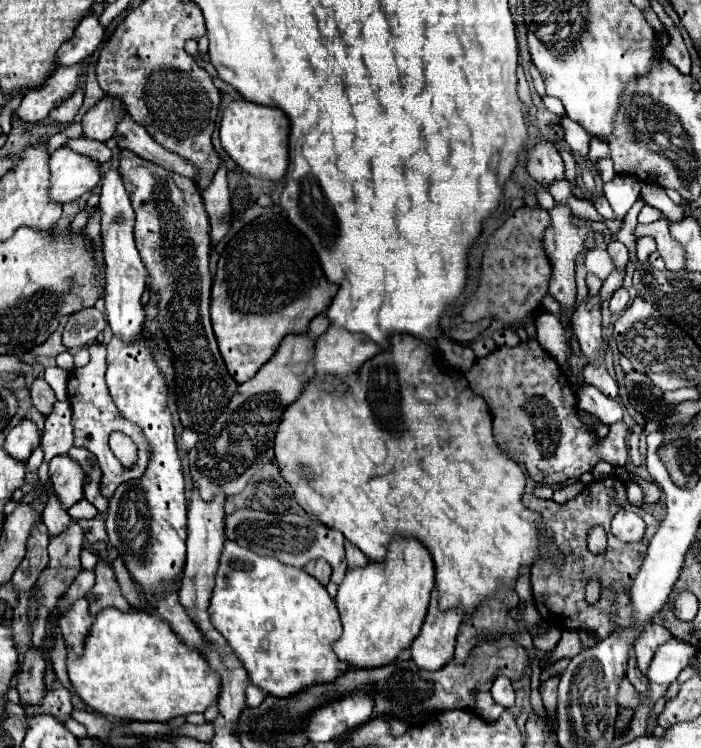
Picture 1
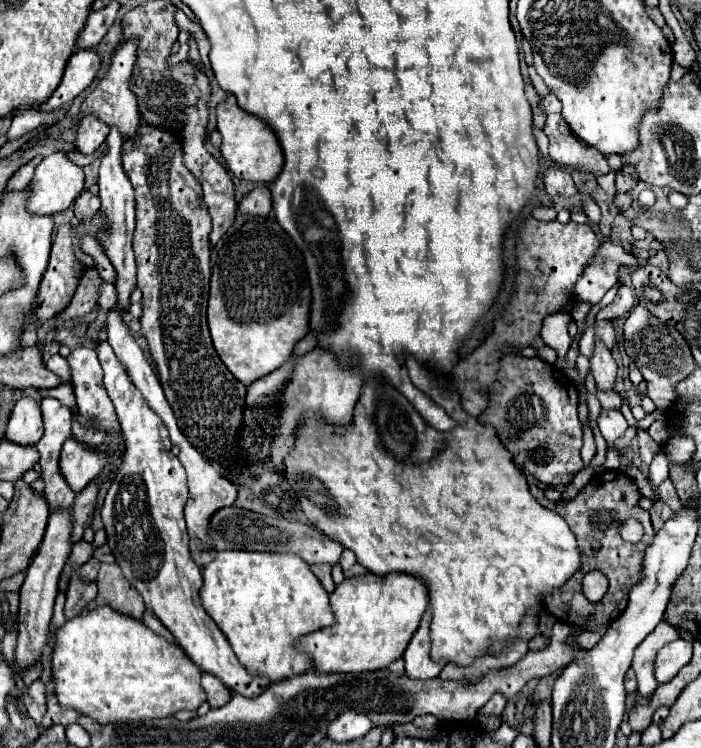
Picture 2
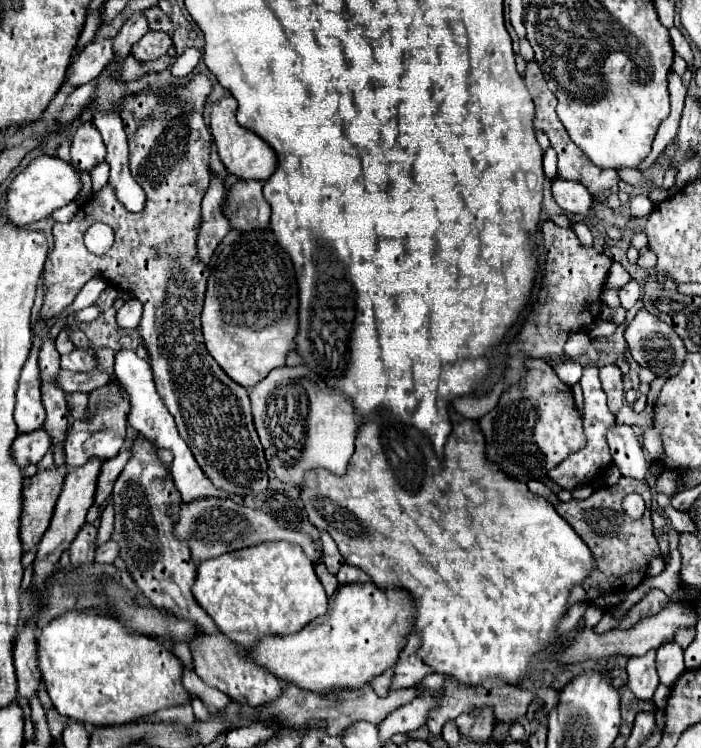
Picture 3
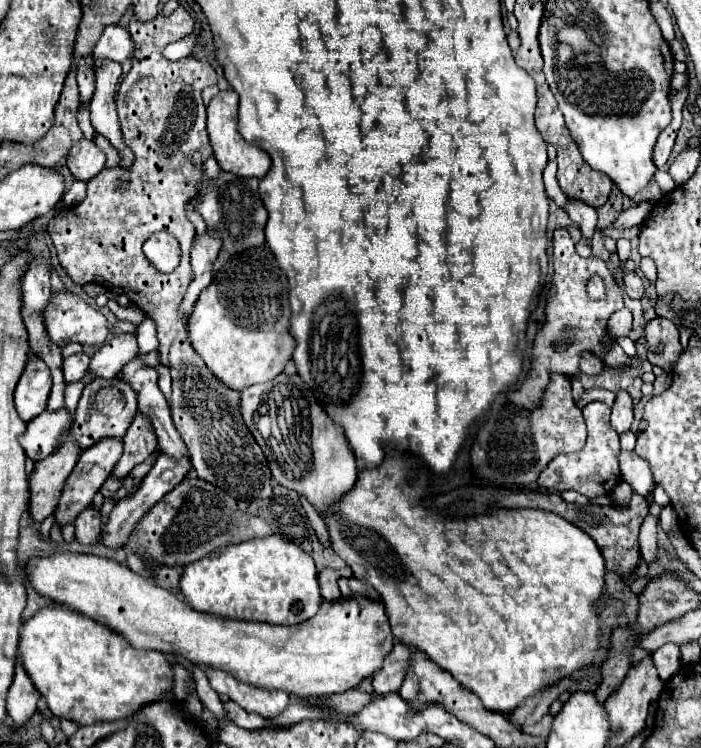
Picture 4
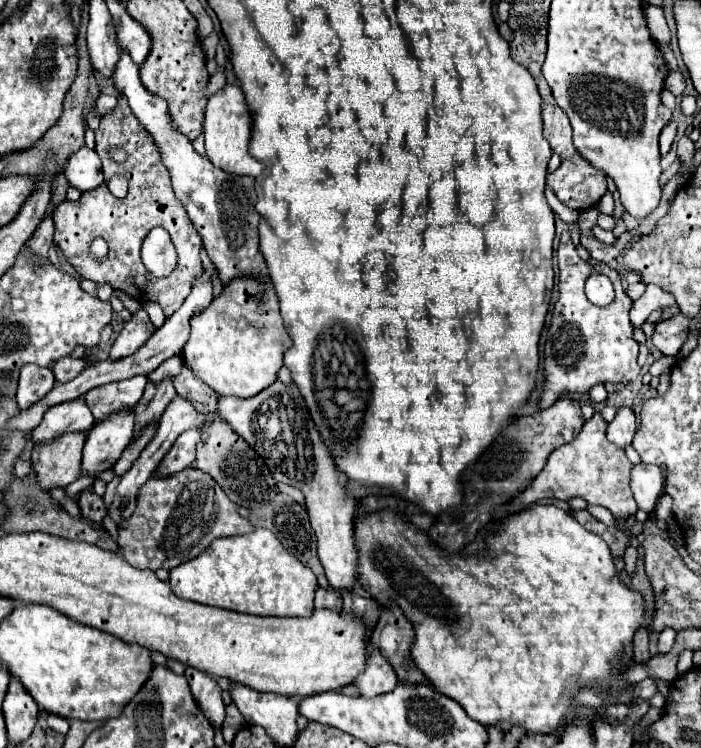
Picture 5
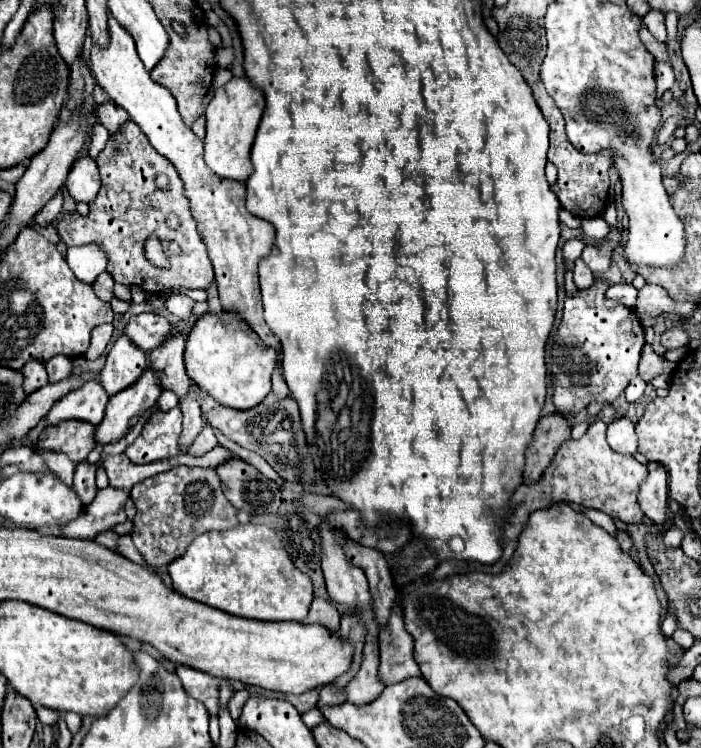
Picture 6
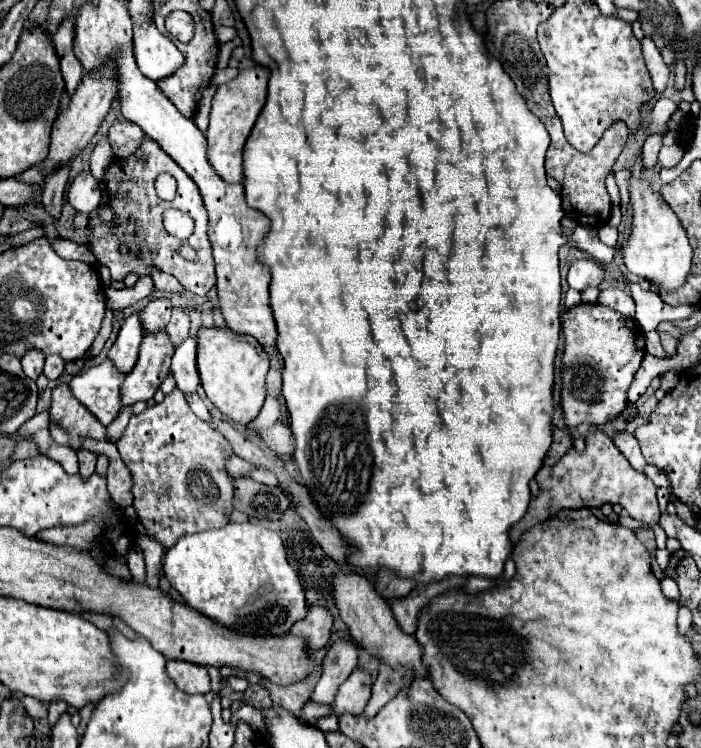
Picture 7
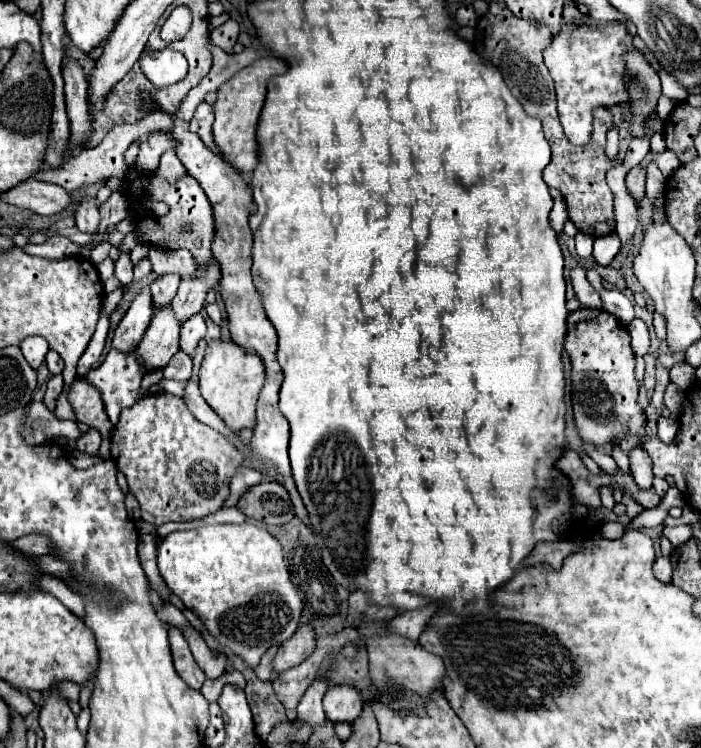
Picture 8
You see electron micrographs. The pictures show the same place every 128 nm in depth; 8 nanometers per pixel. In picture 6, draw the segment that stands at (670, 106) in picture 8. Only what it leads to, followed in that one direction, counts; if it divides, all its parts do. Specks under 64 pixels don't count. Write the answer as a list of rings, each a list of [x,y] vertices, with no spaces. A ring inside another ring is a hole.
[[[648,12],[644,18],[646,28],[652,32],[652,36],[658,42],[666,42],[666,28],[664,28],[664,16],[660,12]],[[656,60],[654,74],[656,74],[656,82],[658,82],[658,96],[662,96],[674,84],[674,70],[672,70],[672,66],[668,62]]]

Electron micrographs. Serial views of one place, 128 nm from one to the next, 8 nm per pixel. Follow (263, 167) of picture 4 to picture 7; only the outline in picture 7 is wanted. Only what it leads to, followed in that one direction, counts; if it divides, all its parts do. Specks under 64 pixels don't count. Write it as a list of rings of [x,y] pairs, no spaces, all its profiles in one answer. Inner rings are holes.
[[[252,66],[246,70],[240,70],[240,74],[218,86],[218,92],[212,100],[210,110],[210,126],[206,130],[208,140],[208,158],[212,168],[220,178],[226,182],[242,182],[244,180],[244,164],[242,164],[242,152],[246,138],[250,136],[250,130],[266,102],[266,84],[270,78],[270,70],[264,66]]]

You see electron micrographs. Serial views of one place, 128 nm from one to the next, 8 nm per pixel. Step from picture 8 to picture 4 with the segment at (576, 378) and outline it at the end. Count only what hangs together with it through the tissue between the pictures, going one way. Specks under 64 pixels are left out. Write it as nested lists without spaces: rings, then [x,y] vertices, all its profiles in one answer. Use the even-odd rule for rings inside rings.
[[[558,228],[554,232],[554,276],[552,276],[552,288],[546,304],[546,324],[538,332],[534,340],[534,358],[532,358],[532,370],[528,372],[526,382],[520,390],[512,392],[510,398],[526,408],[536,410],[542,406],[544,392],[550,384],[550,374],[562,374],[562,376],[578,376],[580,374],[580,358],[582,352],[592,352],[598,356],[606,368],[632,368],[638,366],[638,356],[628,356],[618,342],[612,342],[610,346],[604,344],[604,336],[608,332],[608,318],[612,312],[624,308],[624,296],[622,288],[608,270],[606,262],[602,258],[590,256],[582,258],[574,250],[574,242],[566,228]],[[592,274],[598,274],[606,280],[608,296],[606,300],[594,302],[586,294],[586,282]]]

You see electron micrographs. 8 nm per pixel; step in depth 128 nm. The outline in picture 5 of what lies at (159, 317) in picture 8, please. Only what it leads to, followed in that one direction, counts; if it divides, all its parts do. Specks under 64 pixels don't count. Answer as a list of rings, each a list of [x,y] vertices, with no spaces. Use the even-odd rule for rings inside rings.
[[[124,408],[122,412],[114,412],[94,424],[84,444],[84,474],[98,476],[102,470],[110,468],[120,458],[122,450],[130,444],[134,436],[134,416],[136,414],[132,408]]]

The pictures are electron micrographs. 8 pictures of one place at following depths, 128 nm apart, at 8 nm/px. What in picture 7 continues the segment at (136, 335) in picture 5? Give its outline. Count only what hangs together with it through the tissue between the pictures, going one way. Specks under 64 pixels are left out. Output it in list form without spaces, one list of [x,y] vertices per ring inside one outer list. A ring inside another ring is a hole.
[[[154,298],[148,306],[140,312],[142,326],[146,332],[158,332],[170,320],[170,300],[168,298]]]

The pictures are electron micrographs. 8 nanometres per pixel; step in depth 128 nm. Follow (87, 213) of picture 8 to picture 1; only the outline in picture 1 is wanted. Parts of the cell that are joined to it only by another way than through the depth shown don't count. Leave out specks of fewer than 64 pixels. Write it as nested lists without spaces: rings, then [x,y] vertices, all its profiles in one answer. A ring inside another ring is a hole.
[[[104,96],[82,118],[84,138],[98,140],[98,142],[110,140],[118,120],[122,118],[122,114],[126,114],[126,106],[114,96]]]

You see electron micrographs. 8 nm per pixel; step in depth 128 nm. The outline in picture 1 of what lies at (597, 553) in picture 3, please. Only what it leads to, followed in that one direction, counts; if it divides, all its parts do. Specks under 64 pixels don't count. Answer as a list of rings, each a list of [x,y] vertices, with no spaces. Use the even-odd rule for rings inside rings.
[[[612,474],[602,480],[590,482],[576,498],[568,500],[566,504],[556,504],[554,500],[540,500],[534,494],[524,494],[524,504],[536,512],[540,512],[548,524],[548,534],[556,540],[558,548],[566,556],[566,564],[562,570],[550,568],[550,564],[536,564],[532,568],[532,592],[534,592],[534,604],[540,612],[542,620],[548,626],[560,628],[560,630],[576,630],[576,632],[592,632],[598,638],[608,636],[614,626],[624,626],[630,620],[630,606],[624,606],[624,590],[628,594],[630,584],[642,564],[642,554],[648,548],[648,542],[652,538],[652,528],[656,526],[656,518],[648,512],[640,510],[642,520],[646,522],[646,536],[644,540],[636,544],[624,544],[610,532],[610,520],[618,510],[636,510],[628,498],[626,498],[626,482],[620,480],[620,476]],[[592,526],[602,526],[608,534],[608,548],[604,554],[590,554],[586,548],[586,538]],[[598,576],[602,582],[602,596],[600,602],[588,604],[584,600],[584,586],[588,578]]]

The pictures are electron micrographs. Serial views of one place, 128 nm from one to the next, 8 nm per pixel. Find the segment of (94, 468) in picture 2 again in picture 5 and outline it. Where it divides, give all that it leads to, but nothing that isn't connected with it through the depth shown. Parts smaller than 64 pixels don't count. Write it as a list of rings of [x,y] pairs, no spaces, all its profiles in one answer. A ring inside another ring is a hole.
[[[138,374],[130,380],[120,380],[120,382],[110,382],[110,384],[98,386],[98,388],[86,392],[84,398],[98,422],[104,416],[108,416],[120,408],[134,408],[138,404],[138,400],[142,398],[146,382],[148,382],[146,374]]]

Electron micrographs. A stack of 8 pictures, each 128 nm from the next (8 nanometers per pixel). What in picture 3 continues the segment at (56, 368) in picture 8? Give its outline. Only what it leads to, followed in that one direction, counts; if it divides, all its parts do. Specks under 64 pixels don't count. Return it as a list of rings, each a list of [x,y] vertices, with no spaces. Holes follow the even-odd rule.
[[[72,350],[70,354],[62,356],[62,368],[72,370],[72,372],[86,372],[96,366],[96,358],[88,354],[86,350]]]

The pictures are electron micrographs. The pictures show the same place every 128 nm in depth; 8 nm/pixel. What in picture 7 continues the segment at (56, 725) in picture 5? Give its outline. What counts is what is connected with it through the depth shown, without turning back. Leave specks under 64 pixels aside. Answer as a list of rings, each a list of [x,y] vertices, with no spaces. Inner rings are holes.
[[[12,694],[12,698],[18,700],[20,704],[24,704],[26,712],[28,712],[32,718],[46,718],[48,710],[46,710],[46,706],[44,706],[42,702],[38,702],[38,700],[34,700],[34,698],[28,698],[28,696],[20,696],[20,694]]]

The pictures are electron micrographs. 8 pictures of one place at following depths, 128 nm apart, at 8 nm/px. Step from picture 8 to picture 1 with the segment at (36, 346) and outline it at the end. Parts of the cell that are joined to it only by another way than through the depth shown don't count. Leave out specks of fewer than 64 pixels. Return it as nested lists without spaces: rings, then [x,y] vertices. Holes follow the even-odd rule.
[[[22,418],[6,436],[4,450],[18,460],[28,460],[32,450],[40,446],[40,430],[30,418]]]

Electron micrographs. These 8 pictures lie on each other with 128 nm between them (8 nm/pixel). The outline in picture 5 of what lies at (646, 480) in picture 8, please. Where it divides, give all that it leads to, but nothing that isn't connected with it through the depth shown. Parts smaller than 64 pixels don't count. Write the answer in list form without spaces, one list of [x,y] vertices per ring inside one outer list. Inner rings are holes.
[[[620,408],[616,412],[616,418],[608,424],[608,432],[606,432],[606,438],[620,446],[620,448],[626,448],[632,444],[636,436],[636,422],[634,422],[634,412],[630,408]]]

